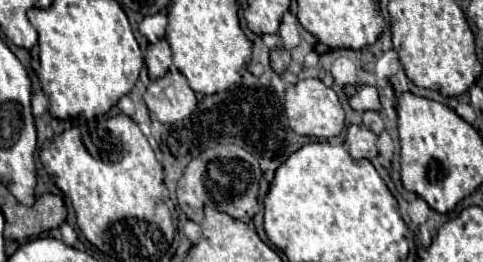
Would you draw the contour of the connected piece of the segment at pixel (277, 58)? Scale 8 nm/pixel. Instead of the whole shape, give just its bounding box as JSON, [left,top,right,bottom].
[271,45,291,73]

